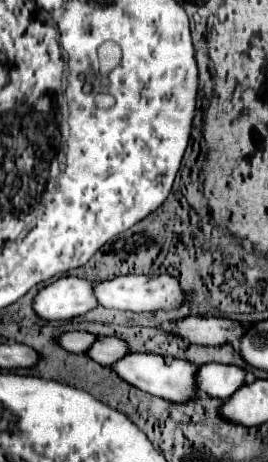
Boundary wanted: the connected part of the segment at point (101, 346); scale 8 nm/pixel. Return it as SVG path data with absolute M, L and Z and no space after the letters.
M102 335L96 337L94 345L90 345L90 349L86 351L86 355L100 365L110 365L120 357L124 357L126 353L128 349L122 341L118 341L116 337L102 337Z

